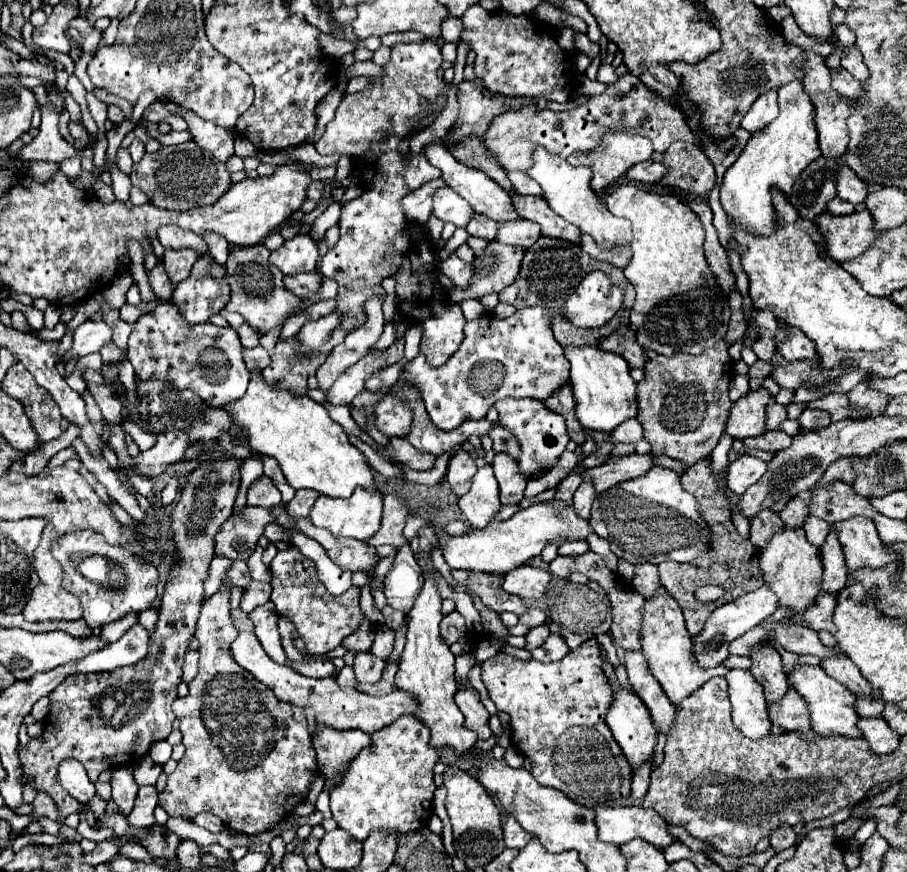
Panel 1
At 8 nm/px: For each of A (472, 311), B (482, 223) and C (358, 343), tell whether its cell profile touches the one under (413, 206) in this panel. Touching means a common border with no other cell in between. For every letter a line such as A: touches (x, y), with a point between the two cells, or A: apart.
A: apart
B: apart
C: apart

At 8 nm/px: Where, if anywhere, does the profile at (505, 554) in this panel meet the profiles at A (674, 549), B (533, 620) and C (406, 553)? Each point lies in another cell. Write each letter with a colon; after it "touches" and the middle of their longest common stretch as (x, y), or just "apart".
A: touches (590, 526)
B: apart
C: apart

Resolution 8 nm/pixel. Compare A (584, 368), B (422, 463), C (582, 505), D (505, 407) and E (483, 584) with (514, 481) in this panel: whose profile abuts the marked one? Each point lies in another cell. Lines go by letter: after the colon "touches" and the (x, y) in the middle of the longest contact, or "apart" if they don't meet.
A: apart
B: apart
C: apart
D: touches (519, 470)
E: apart

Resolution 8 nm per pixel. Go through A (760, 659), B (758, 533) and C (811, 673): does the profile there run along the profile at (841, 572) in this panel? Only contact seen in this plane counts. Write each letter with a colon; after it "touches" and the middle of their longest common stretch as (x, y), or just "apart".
A: apart
B: apart
C: apart

